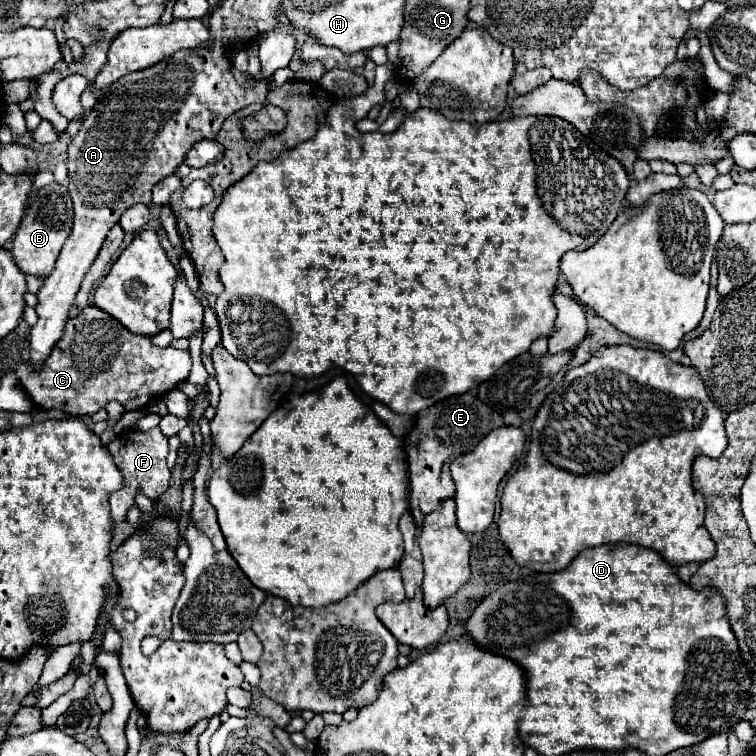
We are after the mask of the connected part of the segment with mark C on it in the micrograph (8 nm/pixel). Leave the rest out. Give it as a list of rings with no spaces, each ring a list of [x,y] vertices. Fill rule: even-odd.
[[[88,305],[82,309],[82,313],[74,319],[68,319],[62,339],[52,349],[50,357],[42,365],[40,371],[30,371],[30,365],[22,363],[16,369],[16,375],[26,389],[32,403],[44,411],[50,409],[62,409],[70,415],[94,415],[96,411],[104,409],[108,401],[118,401],[124,411],[136,411],[146,407],[152,399],[162,397],[170,389],[174,389],[180,381],[188,379],[190,375],[190,353],[180,351],[174,347],[156,347],[150,337],[146,335],[134,335],[126,327],[122,327],[112,315],[104,313],[102,309]]]

